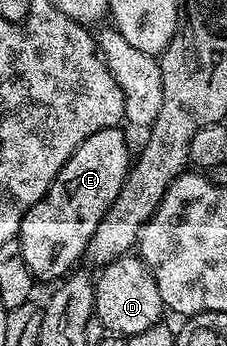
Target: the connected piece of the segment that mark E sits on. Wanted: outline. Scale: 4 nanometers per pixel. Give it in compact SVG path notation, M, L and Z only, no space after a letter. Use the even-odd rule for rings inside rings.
M106 127L81 141L41 201L25 213L17 238L21 257L36 280L62 280L74 268L71 266L84 258L101 217L121 193L121 185L131 170L133 151L127 148L127 139L121 132L119 127Z

